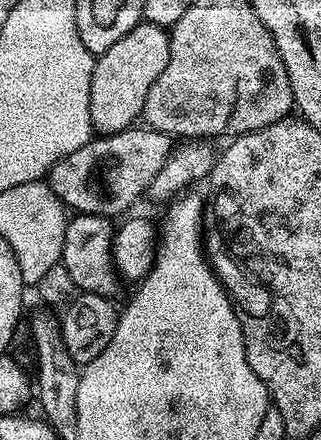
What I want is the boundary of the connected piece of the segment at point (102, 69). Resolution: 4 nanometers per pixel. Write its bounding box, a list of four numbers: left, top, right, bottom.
[90,21,170,135]

